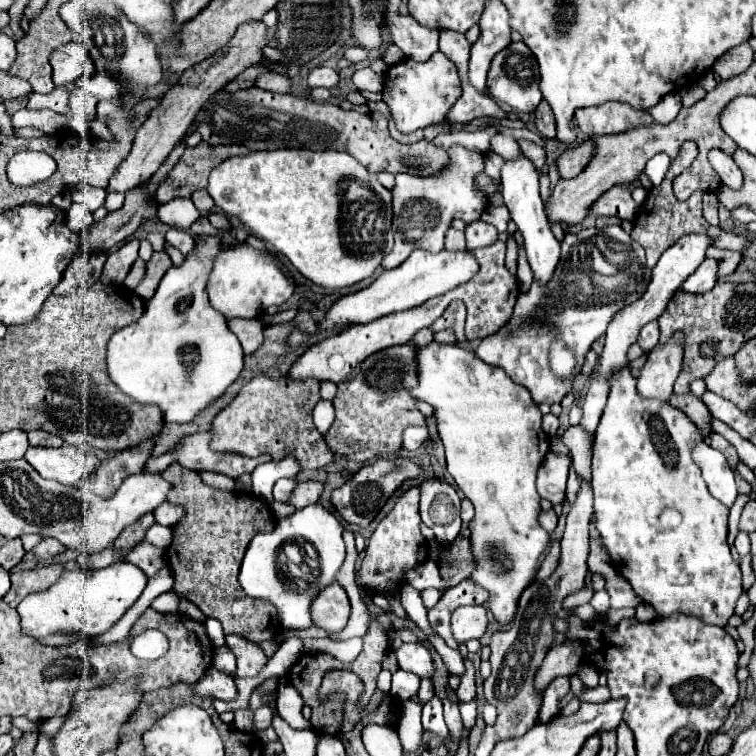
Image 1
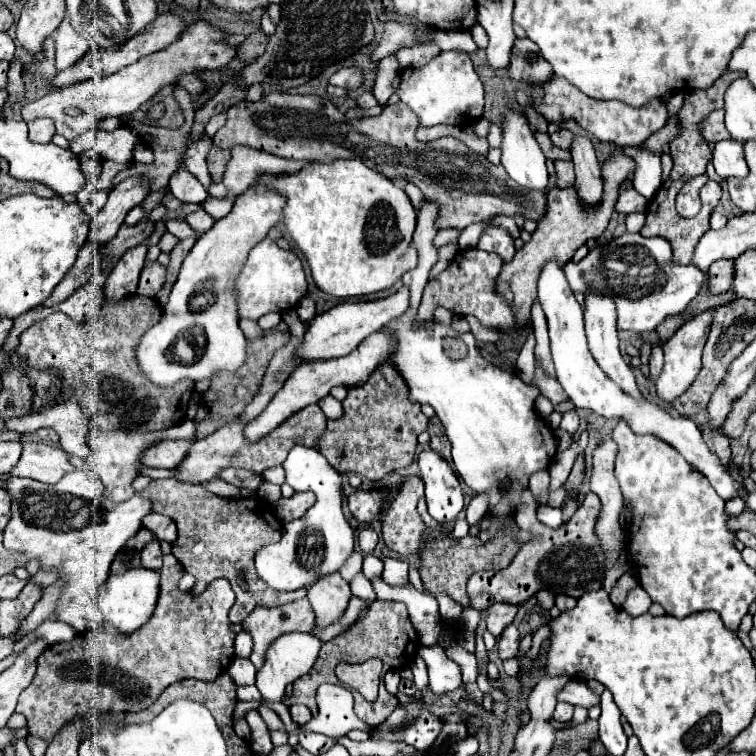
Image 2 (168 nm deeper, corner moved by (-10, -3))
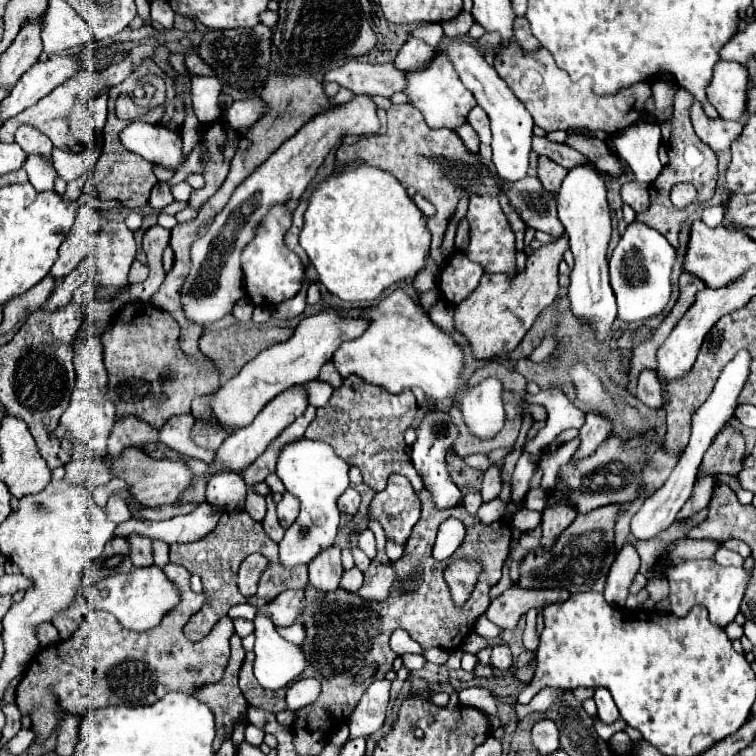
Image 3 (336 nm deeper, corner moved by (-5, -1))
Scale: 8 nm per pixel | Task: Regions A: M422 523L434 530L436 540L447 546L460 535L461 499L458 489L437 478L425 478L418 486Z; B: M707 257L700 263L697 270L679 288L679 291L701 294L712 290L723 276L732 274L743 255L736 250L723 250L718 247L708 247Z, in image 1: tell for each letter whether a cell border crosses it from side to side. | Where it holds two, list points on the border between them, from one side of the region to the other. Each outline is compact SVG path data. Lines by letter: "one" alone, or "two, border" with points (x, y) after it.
A: one
B: two, border (707, 257), (710, 256), (718, 264), (718, 275), (720, 277)

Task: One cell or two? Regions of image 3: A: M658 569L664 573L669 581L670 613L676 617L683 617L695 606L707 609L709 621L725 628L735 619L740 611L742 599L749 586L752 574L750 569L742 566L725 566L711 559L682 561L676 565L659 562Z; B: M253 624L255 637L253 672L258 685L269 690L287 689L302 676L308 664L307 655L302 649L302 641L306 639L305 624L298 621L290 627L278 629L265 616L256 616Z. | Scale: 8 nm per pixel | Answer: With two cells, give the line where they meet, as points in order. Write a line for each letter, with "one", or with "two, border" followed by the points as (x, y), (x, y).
A: one
B: two, border (279, 629), (278, 631), (282, 636), (301, 645)

